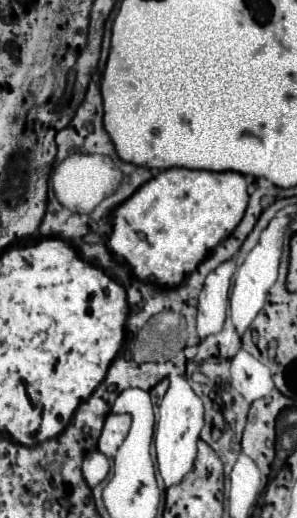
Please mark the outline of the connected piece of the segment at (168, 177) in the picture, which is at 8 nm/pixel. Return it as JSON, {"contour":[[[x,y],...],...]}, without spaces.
{"contour":[[[165,169],[113,211],[113,233],[107,245],[111,253],[133,267],[137,279],[177,287],[231,235],[247,209],[247,201],[247,185],[241,173]]]}

